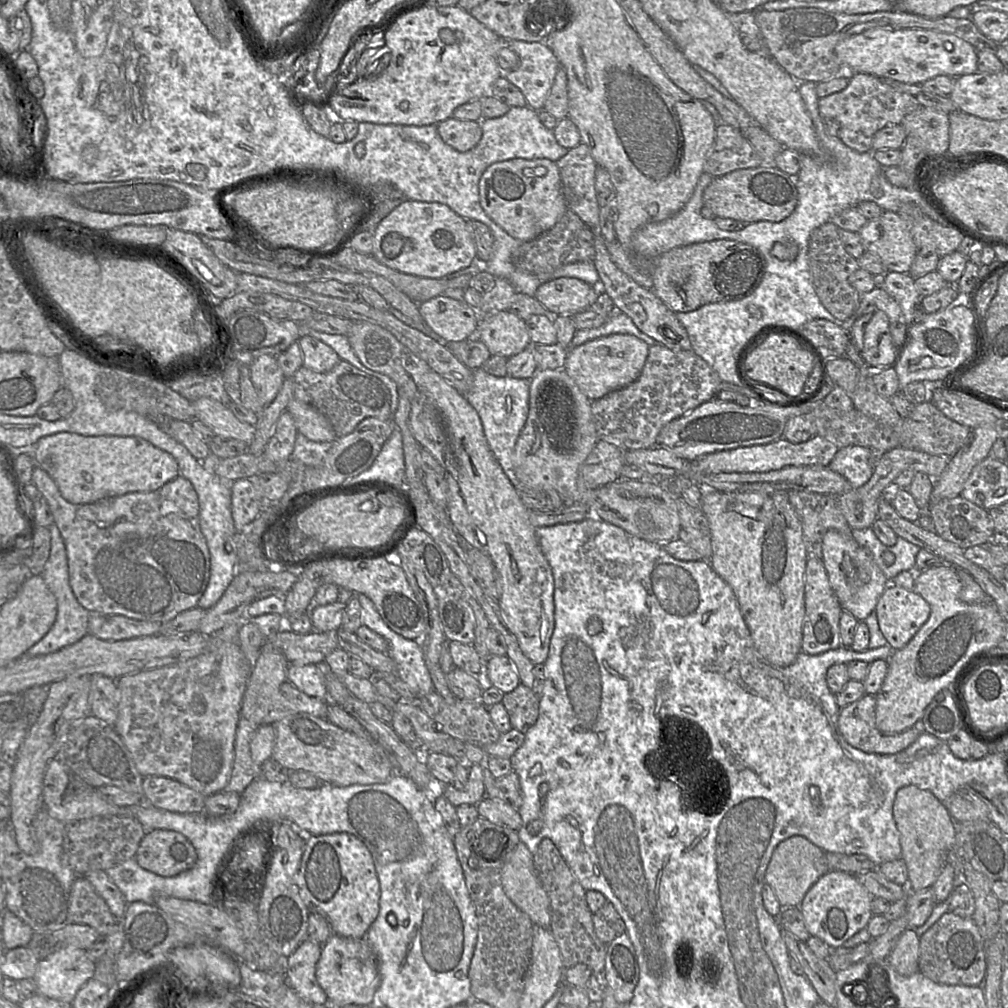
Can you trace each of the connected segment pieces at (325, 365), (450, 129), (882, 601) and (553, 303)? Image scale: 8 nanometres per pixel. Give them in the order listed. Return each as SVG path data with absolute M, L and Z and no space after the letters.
M302 335L298 342L303 353L303 366L315 372L328 372L340 361L332 347L313 336Z
M448 118L437 124L437 131L442 140L459 152L474 148L482 138L480 121Z
M891 583L879 598L875 613L882 634L895 651L915 636L928 620L931 608L916 592Z
M559 277L543 282L534 297L553 317L587 310L598 295L591 285L580 279Z

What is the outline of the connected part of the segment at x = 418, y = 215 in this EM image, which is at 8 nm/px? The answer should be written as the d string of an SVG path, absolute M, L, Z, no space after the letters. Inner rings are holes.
M406 200L374 230L374 257L397 271L439 279L476 263L476 246L467 220L438 202Z

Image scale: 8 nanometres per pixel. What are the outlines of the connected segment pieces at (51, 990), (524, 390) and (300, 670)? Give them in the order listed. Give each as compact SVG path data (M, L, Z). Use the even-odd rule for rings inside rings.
M68 946L39 961L33 978L38 994L72 1004L77 992L95 973L96 961L91 960L85 950Z
M478 368L473 370L473 385L465 394L465 399L477 411L488 445L517 493L525 491L534 498L546 499L548 489L534 489L525 485L516 477L513 468L515 444L528 417L530 384L531 379L497 377Z
M290 664L287 681L305 694L320 700L329 700L326 688L326 667L323 665Z

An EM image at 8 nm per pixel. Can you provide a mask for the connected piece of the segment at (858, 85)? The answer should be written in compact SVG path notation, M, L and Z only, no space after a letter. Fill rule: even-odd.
M851 73L845 89L818 101L821 118L837 121L838 138L859 153L872 152L873 136L878 130L901 124L904 117L919 106L922 105L911 95L897 91L883 79L866 73Z

